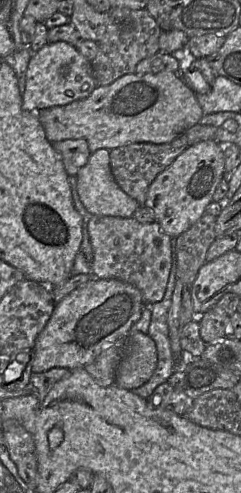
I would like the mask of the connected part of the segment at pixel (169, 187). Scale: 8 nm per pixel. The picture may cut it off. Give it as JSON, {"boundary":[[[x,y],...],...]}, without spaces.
{"boundary":[[[215,140],[189,145],[151,182],[144,205],[152,209],[155,221],[162,229],[170,237],[176,238],[205,213],[224,174],[225,157],[222,145]]]}

